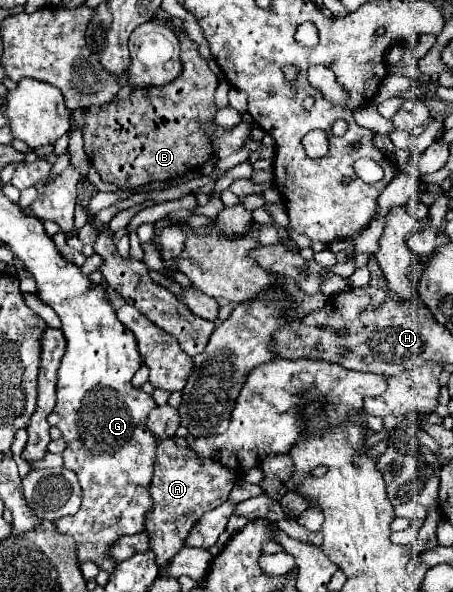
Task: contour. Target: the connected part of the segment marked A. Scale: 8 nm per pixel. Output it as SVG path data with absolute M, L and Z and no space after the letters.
M174 437L160 439L156 445L154 477L148 485L152 497L152 509L146 515L146 531L150 533L150 549L156 553L156 563L162 567L184 545L188 531L206 511L216 509L228 499L228 493L236 485L236 475L212 459L200 459L192 449L178 447Z

